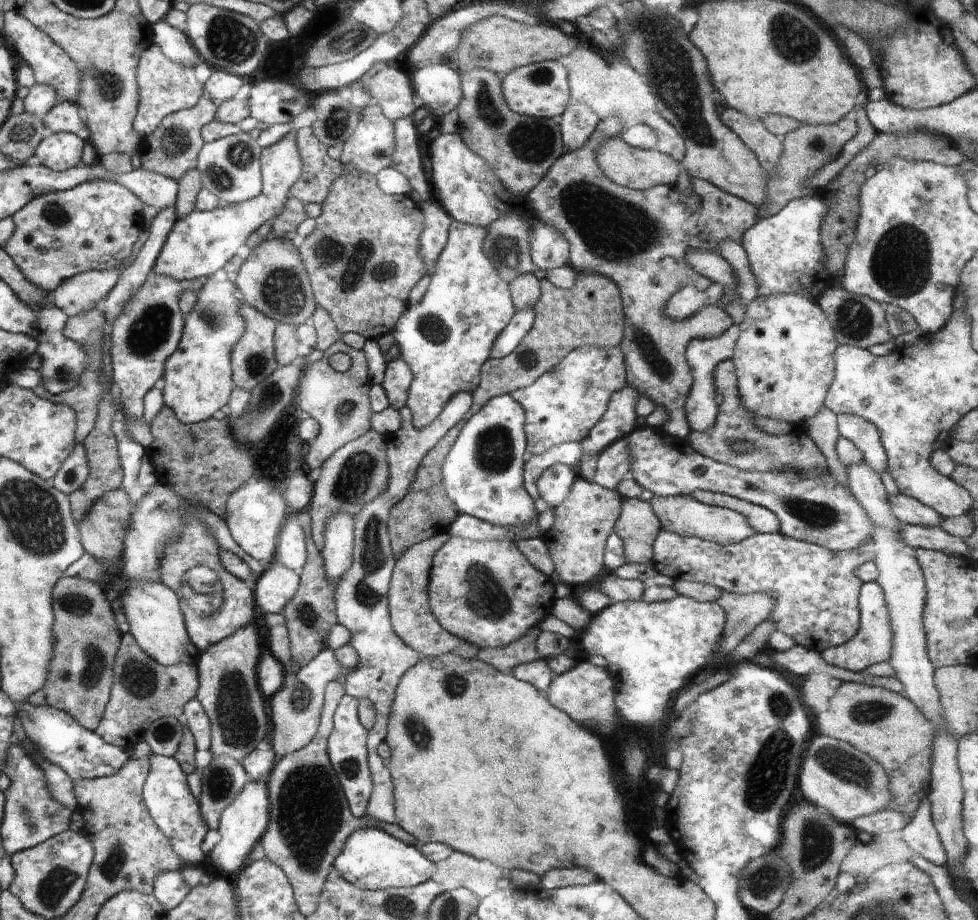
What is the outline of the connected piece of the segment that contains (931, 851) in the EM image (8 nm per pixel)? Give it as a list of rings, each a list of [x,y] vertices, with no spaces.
[[[923,798],[918,810],[914,812],[914,818],[902,828],[902,840],[926,860],[938,865],[946,865],[947,859],[936,832],[934,822],[928,817],[928,806]]]

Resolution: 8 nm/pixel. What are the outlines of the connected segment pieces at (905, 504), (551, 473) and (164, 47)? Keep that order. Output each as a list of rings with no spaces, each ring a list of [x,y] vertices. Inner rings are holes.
[[[902,492],[888,494],[888,506],[896,518],[906,524],[920,524],[920,526],[939,526],[943,516],[933,508],[918,502]]]
[[[563,462],[549,466],[536,480],[536,488],[542,500],[550,507],[562,504],[576,480],[575,469]]]
[[[165,19],[158,20],[152,25],[153,42],[164,56],[172,62],[180,62],[184,66],[194,66],[201,62],[197,50],[192,46],[185,32],[170,26]]]

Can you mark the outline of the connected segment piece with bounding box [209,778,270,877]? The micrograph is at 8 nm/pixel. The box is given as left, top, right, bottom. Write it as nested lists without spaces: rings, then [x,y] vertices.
[[[266,778],[263,780],[248,780],[244,784],[242,792],[222,811],[219,818],[220,840],[209,854],[213,864],[226,877],[238,874],[238,870],[244,869],[249,863],[249,854],[253,846],[262,838],[268,830],[270,822],[270,802]]]

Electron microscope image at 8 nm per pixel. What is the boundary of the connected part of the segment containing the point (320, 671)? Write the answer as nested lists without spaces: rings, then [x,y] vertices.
[[[322,649],[314,660],[310,660],[298,672],[286,672],[282,688],[269,702],[270,735],[268,743],[275,754],[275,762],[280,758],[302,750],[316,736],[323,708],[325,686],[339,676],[348,676],[350,670],[342,668],[332,650]]]

